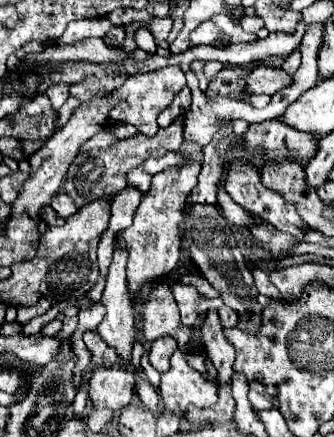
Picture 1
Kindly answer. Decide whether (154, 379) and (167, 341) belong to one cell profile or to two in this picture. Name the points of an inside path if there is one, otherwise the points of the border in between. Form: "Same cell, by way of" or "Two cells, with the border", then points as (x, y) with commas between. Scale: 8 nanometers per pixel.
Two cells, with the border (148, 346), (150, 348), (149, 360), (153, 365), (153, 368), (157, 369), (160, 373), (162, 373)

